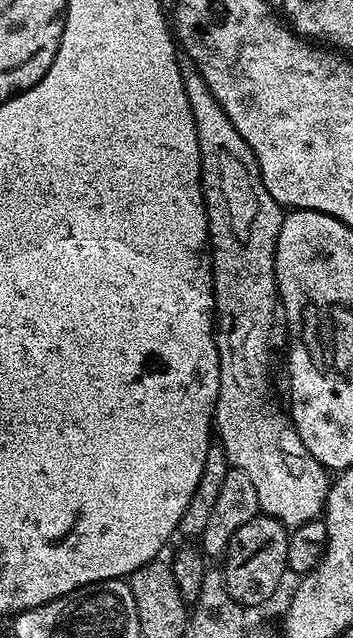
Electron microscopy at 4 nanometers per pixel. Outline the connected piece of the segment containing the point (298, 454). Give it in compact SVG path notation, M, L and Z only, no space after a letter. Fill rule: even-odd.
M195 67L182 68L182 79L186 87L186 99L190 99L190 111L194 115L194 123L198 131L198 147L200 148L200 188L204 191L204 209L208 212L208 235L210 238L210 260L212 262L212 293L216 296L214 329L216 335L216 350L218 351L218 363L220 364L220 390L218 391L218 399L216 400L214 429L218 437L220 433L218 444L224 449L224 453L228 457L229 466L233 469L246 471L248 478L254 482L254 487L258 490L260 513L266 517L278 518L283 525L295 527L307 521L317 520L317 518L323 514L324 503L328 500L330 473L329 470L318 463L318 459L314 459L314 455L310 455L310 451L306 451L306 443L302 443L298 431L292 425L289 414L287 412L279 413L279 411L268 402L268 332L272 329L272 316L274 316L275 313L277 316L278 313L278 294L276 292L276 236L282 227L286 213L282 206L270 195L270 191L266 191L264 180L260 174L260 168L256 162L256 156L250 151L246 139L242 139L242 135L238 135L234 123L230 123L230 119L226 115L226 111L222 111L218 99L214 99L210 87L206 83L206 79L202 79L202 75Z

